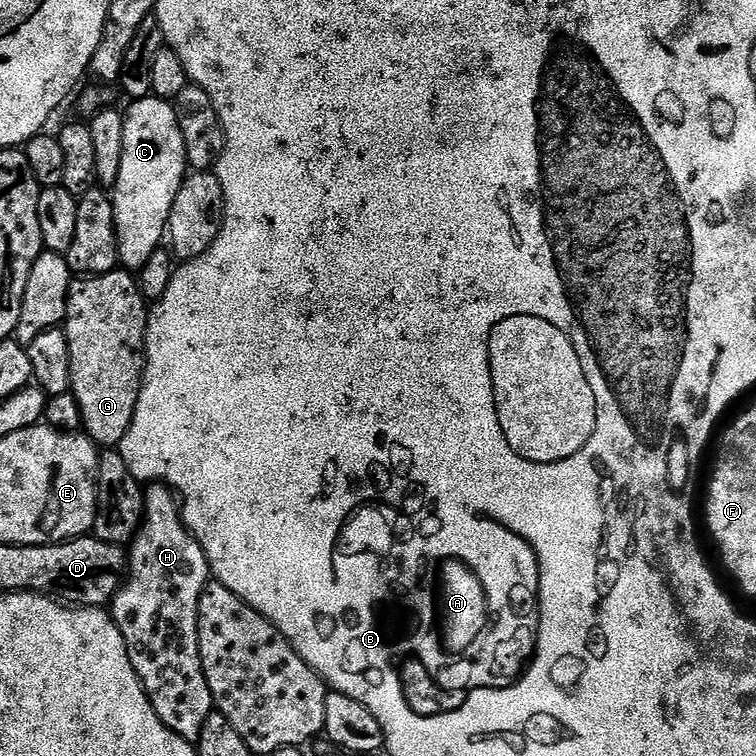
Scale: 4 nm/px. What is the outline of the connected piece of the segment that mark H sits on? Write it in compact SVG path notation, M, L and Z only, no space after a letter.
M152 482L144 488L144 520L126 552L126 579L110 605L112 621L126 642L130 666L138 674L146 698L158 718L184 740L197 741L206 718L214 711L212 691L202 670L198 646L198 606L204 587L210 582L208 559L198 542L184 525L181 503L171 488Z

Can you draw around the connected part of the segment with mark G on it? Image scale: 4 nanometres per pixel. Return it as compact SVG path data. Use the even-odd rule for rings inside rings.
M128 270L73 279L68 291L68 305L62 329L70 346L70 391L82 410L83 431L101 449L112 450L119 446L132 425L134 410L140 397L140 383L144 380L144 343L148 314L149 309L140 293L137 277Z

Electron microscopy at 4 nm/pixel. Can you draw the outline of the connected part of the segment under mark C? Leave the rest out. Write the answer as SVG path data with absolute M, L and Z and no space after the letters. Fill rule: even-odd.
M158 96L131 101L124 112L122 166L118 182L111 189L120 264L128 270L146 266L150 254L165 243L170 210L189 171L182 130L178 130L176 109Z

